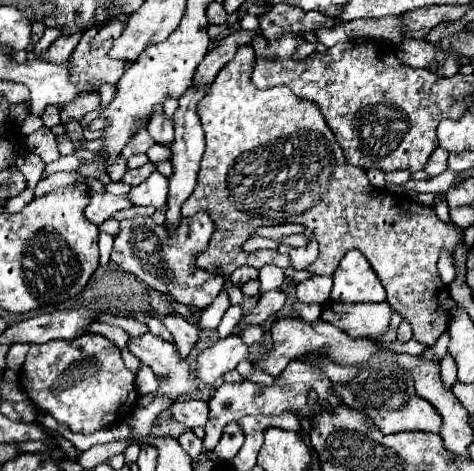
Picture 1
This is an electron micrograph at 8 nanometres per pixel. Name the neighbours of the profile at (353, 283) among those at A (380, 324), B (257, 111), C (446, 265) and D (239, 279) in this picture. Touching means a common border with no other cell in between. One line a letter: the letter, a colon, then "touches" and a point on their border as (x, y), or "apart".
A: touches (357, 302)
B: touches (369, 264)
C: apart
D: apart

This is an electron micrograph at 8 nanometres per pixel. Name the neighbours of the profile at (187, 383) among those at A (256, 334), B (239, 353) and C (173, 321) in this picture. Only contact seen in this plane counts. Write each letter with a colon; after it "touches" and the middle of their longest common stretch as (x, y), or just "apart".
A: apart
B: touches (195, 378)
C: touches (178, 352)

